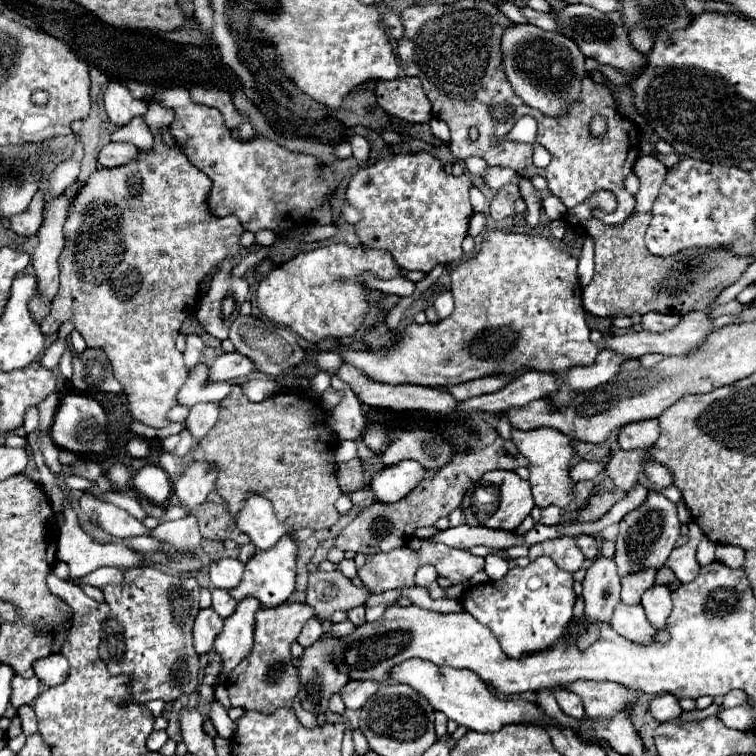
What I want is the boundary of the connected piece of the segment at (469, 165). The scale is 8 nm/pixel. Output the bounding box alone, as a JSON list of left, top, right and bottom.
[465,157,488,175]

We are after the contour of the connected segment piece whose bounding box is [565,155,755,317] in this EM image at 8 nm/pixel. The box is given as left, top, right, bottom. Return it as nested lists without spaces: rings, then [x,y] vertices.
[[[653,155],[649,157],[639,157],[635,163],[635,175],[639,177],[641,189],[635,195],[637,205],[635,213],[623,221],[621,225],[605,225],[599,219],[591,215],[591,209],[587,205],[577,205],[565,213],[565,221],[571,225],[579,225],[595,239],[595,277],[593,281],[583,289],[583,307],[597,315],[597,317],[621,317],[621,315],[645,315],[649,311],[659,311],[659,313],[679,313],[687,315],[697,309],[711,309],[713,299],[729,285],[733,285],[747,265],[751,265],[755,259],[747,257],[731,257],[729,253],[679,253],[679,257],[655,257],[649,253],[645,245],[645,231],[649,227],[651,219],[651,205],[659,193],[659,187],[663,183],[663,177],[667,175],[667,167],[657,161]]]

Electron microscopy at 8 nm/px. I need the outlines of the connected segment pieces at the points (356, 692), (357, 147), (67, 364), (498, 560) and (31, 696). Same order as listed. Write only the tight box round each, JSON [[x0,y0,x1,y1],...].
[[341,681,379,709],[349,135,371,161],[59,351,73,381],[485,555,509,581],[11,677,39,709]]

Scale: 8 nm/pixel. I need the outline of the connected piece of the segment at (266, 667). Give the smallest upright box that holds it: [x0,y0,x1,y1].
[227,603,317,715]

